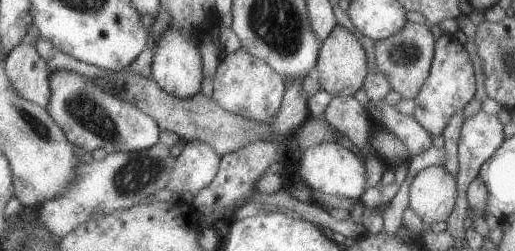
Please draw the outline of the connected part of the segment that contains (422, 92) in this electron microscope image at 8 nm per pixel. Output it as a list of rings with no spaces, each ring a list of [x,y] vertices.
[[[442,34],[433,46],[433,59],[428,78],[413,98],[414,108],[411,117],[429,134],[439,135],[447,122],[461,111],[474,97],[474,69],[470,55],[452,35]]]

